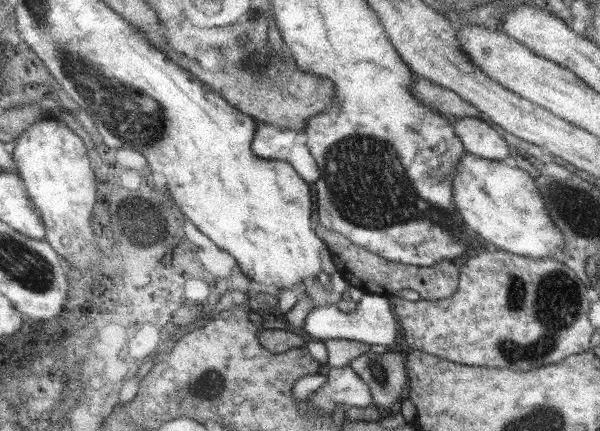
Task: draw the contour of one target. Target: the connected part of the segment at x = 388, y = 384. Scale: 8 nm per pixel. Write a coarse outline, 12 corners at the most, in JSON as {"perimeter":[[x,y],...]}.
{"perimeter":[[368,350],[350,366],[373,406],[395,413],[408,382],[402,353]]}

